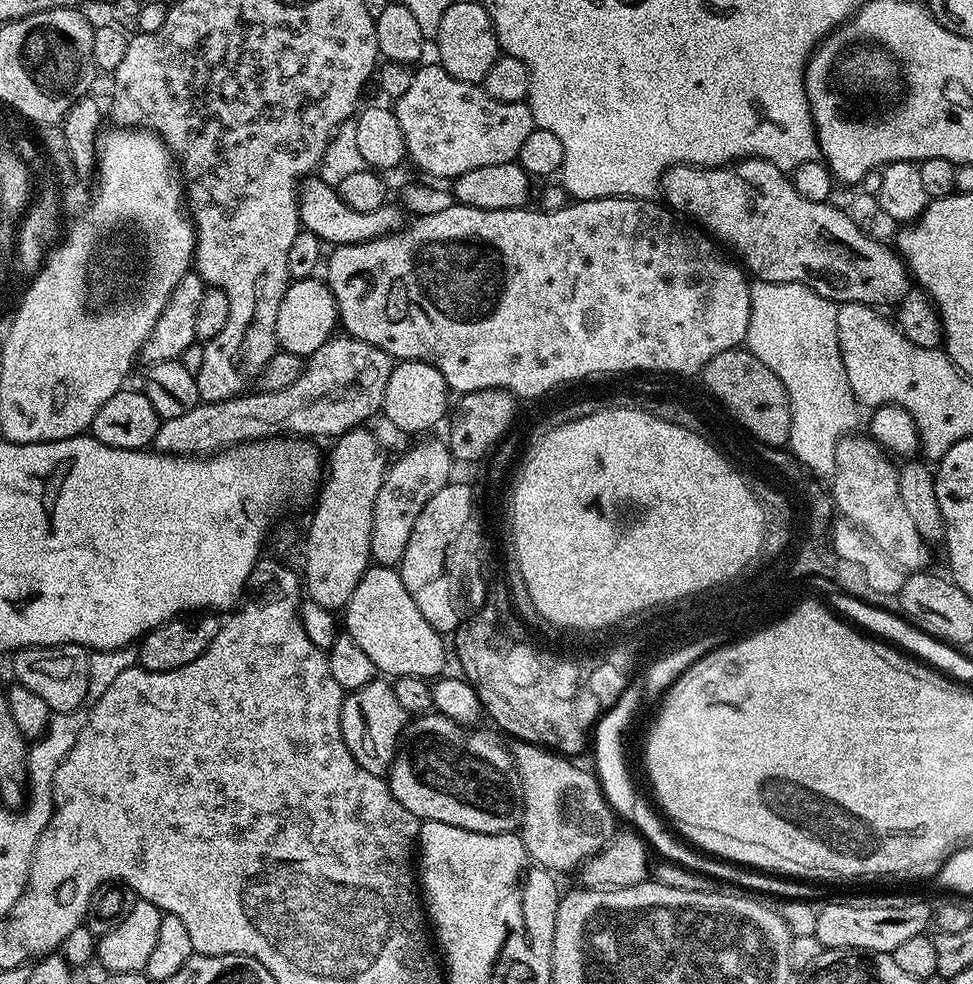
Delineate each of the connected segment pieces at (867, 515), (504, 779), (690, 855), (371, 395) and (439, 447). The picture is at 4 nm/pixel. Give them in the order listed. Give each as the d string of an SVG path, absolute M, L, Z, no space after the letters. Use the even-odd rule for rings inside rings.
M871 435L843 436L838 442L838 450L834 450L836 474L831 477L830 495L835 511L840 512L845 521L855 524L876 547L892 559L892 563L909 573L927 569L932 560L933 549L928 541L918 534L906 505L902 502L902 494L898 490L897 465L887 460L885 449L881 448Z
M435 710L409 719L400 736L400 746L392 760L392 767L386 773L388 789L421 822L446 822L450 826L462 826L462 830L482 834L516 832L524 822L524 795L516 761L507 747L503 748L486 733L476 731L480 730L454 722Z
M628 686L621 694L619 700L594 725L594 744L596 740L596 765L594 765L594 771L597 780L600 781L600 789L604 792L606 802L611 806L617 817L623 823L624 820L628 823L625 825L631 826L635 831L639 832L644 843L648 845L655 855L657 852L657 857L660 860L668 860L672 864L677 864L683 868L692 868L695 872L703 872L705 876L719 882L721 885L741 884L744 887L741 889L747 890L752 894L769 892L772 896L780 896L779 899L781 901L807 900L816 902L816 899L820 896L820 888L816 884L803 884L803 879L800 878L785 878L780 874L769 874L764 870L753 870L748 866L737 866L735 863L713 858L700 850L695 852L690 845L683 844L671 832L673 829L666 823L665 817L651 803L648 805L640 797L640 792L636 789L636 784L632 781L631 774L628 773L628 764L624 761L624 727L627 726L628 719L635 714L636 707L639 704L639 690L633 688L633 686Z
M347 334L333 335L313 356L307 357L304 371L290 386L277 392L253 391L253 396L241 394L230 400L219 400L213 404L201 402L194 410L186 410L178 418L161 420L156 431L154 448L157 452L167 452L170 456L207 456L230 448L234 444L243 444L249 440L263 438L280 438L291 434L296 438L316 438L312 436L329 436L335 438L351 428L361 427L372 415L379 413L384 406L386 382L390 382L390 374L394 367L392 357L378 346L370 346L370 342L355 340Z
M420 438L413 448L408 448L396 461L387 465L384 481L382 486L378 490L378 498L374 498L374 514L372 515L372 525L370 526L370 554L372 560L381 568L396 568L399 565L402 554L406 554L406 542L410 542L410 533L414 530L414 522L418 520L418 514L422 512L422 506L426 506L426 502L430 502L430 498L434 498L434 494L438 494L438 490L442 490L442 486L446 486L453 479L452 467L454 467L454 461L452 458L452 451L448 449L447 443L443 439L440 440L424 440L428 438Z

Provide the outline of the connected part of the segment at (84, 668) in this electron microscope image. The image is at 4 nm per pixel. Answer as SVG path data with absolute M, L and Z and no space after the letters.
M59 644L45 648L18 648L12 660L12 672L15 683L34 690L52 708L53 713L75 712L83 709L88 695L88 657L85 649L76 644Z

